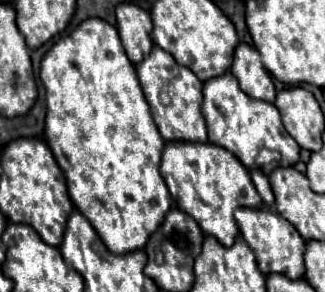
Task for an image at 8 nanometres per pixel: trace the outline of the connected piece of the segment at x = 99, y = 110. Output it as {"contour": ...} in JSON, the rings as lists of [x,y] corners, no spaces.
{"contour":[[[99,17],[81,21],[67,37],[55,41],[45,53],[39,77],[47,91],[47,145],[67,179],[67,189],[75,207],[93,223],[109,251],[123,255],[143,249],[149,235],[161,225],[161,219],[173,207],[173,199],[159,173],[165,139],[151,117],[135,65],[129,61],[117,29]]]}

